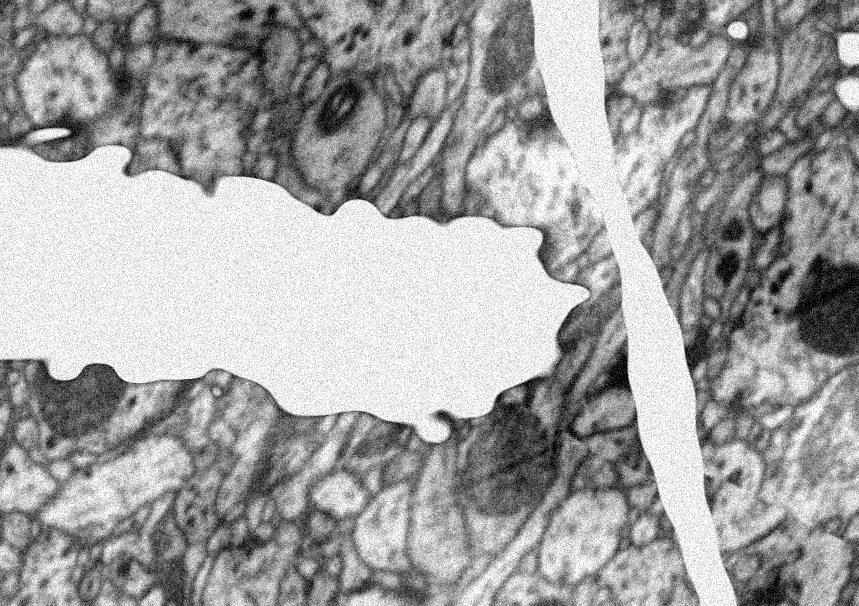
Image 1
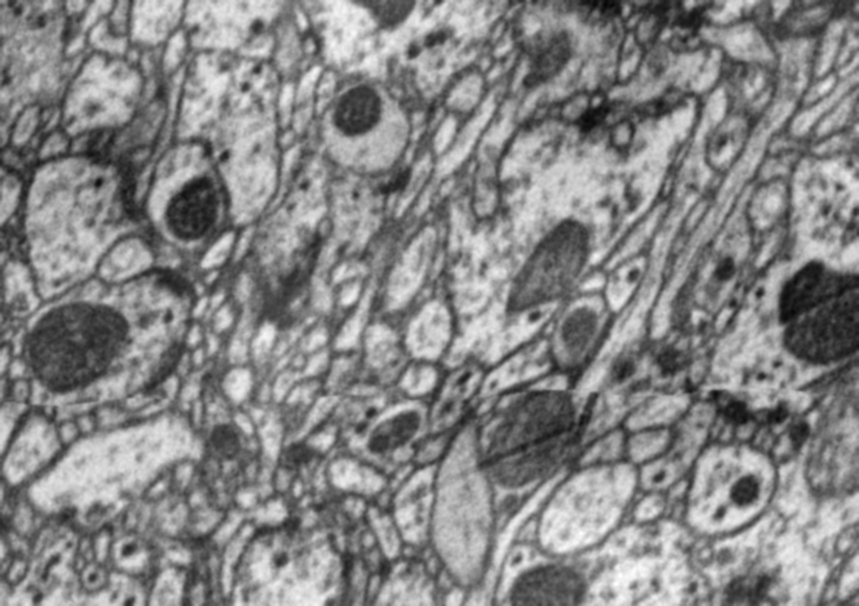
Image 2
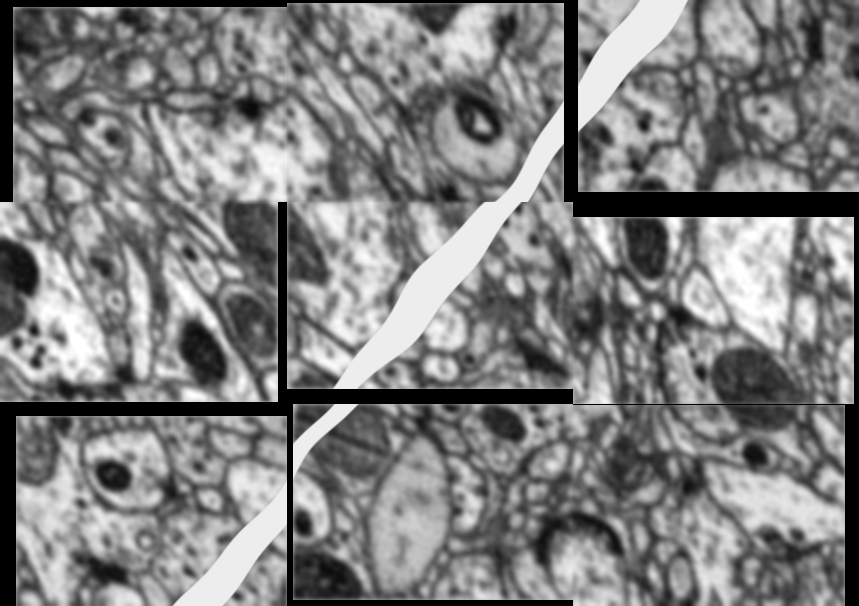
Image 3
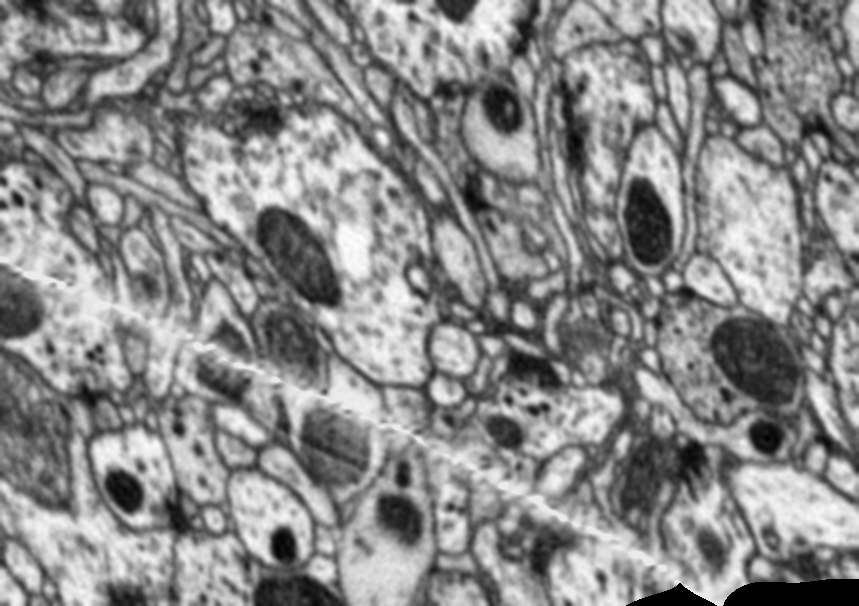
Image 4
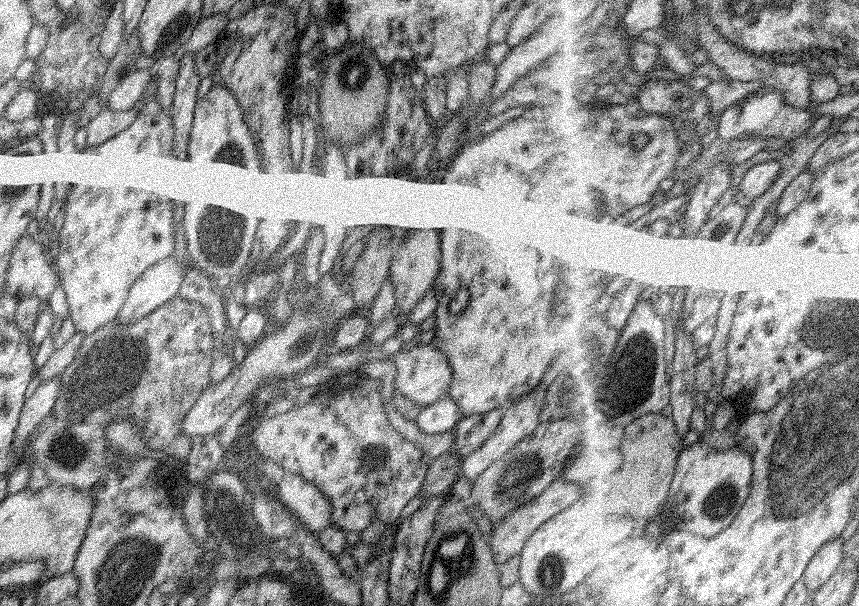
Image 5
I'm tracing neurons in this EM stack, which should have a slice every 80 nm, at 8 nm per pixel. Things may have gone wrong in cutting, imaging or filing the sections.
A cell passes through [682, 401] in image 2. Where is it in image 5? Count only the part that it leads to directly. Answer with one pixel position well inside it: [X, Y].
[585, 469]

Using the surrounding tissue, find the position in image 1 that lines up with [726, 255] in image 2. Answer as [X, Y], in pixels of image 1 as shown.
[730, 248]

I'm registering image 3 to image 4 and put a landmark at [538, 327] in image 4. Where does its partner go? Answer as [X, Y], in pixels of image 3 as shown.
[529, 295]

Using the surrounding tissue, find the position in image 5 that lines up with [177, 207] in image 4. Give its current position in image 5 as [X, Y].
[690, 185]

